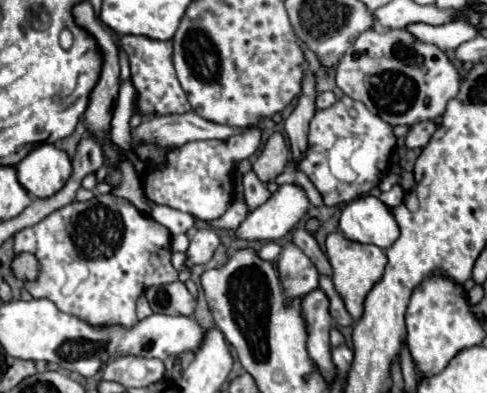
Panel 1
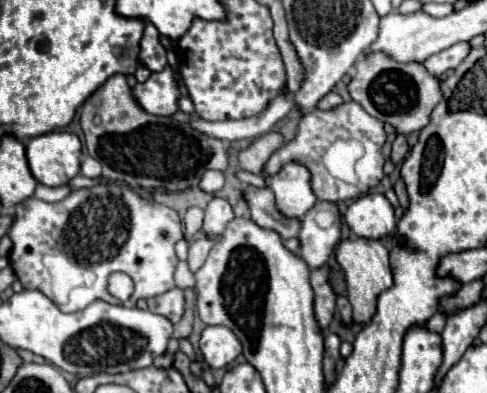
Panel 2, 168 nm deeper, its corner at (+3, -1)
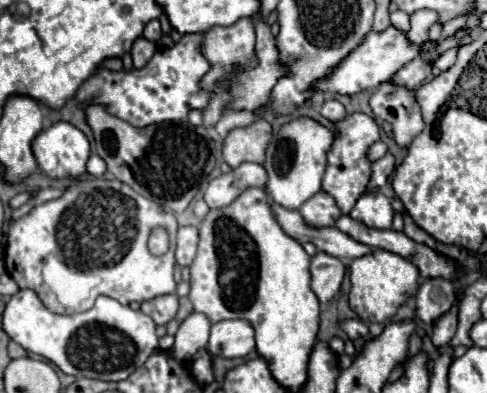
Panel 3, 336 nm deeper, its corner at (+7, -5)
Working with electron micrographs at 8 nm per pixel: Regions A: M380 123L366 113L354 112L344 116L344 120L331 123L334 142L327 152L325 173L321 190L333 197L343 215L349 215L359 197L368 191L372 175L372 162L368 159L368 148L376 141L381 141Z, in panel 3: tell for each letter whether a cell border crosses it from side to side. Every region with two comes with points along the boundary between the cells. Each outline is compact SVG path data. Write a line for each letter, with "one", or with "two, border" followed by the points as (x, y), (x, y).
A: one

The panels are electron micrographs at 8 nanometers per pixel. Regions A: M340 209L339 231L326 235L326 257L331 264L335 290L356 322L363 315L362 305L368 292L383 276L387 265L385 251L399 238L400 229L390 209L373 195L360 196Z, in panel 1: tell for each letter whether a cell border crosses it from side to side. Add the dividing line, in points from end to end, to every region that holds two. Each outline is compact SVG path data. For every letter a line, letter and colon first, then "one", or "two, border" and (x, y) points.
A: two, border (339, 231), (350, 241), (364, 244), (372, 243), (384, 251)

